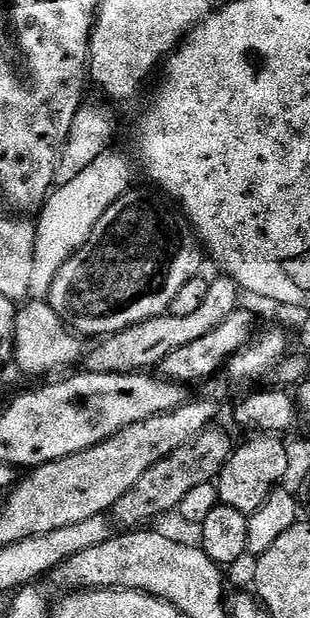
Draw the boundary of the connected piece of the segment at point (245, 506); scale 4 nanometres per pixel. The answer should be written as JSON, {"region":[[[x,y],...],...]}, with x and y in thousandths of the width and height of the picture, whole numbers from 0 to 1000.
{"region":[[[819,704],[810,714],[771,718],[742,735],[735,749],[703,767],[703,807],[713,816],[748,820],[761,827],[810,833],[868,807],[884,791],[900,790],[923,777],[929,746],[939,728],[923,728],[923,720],[897,704]]]}

